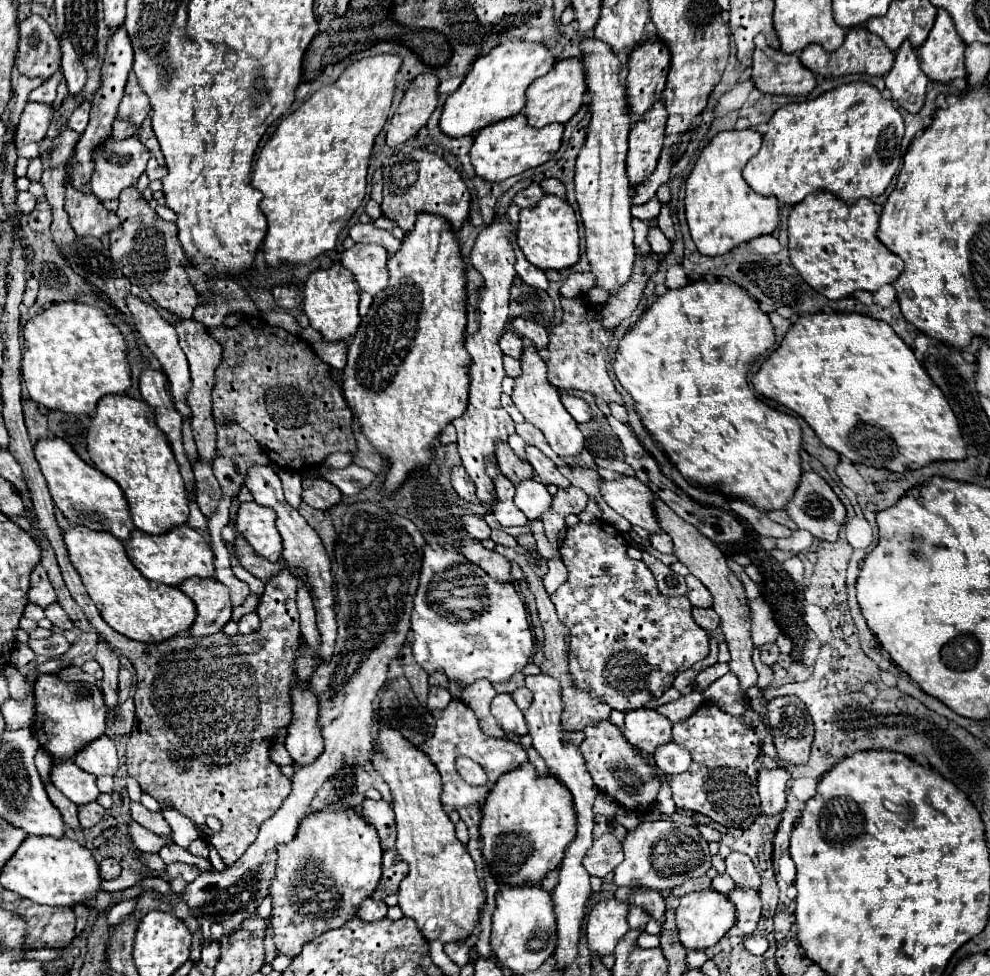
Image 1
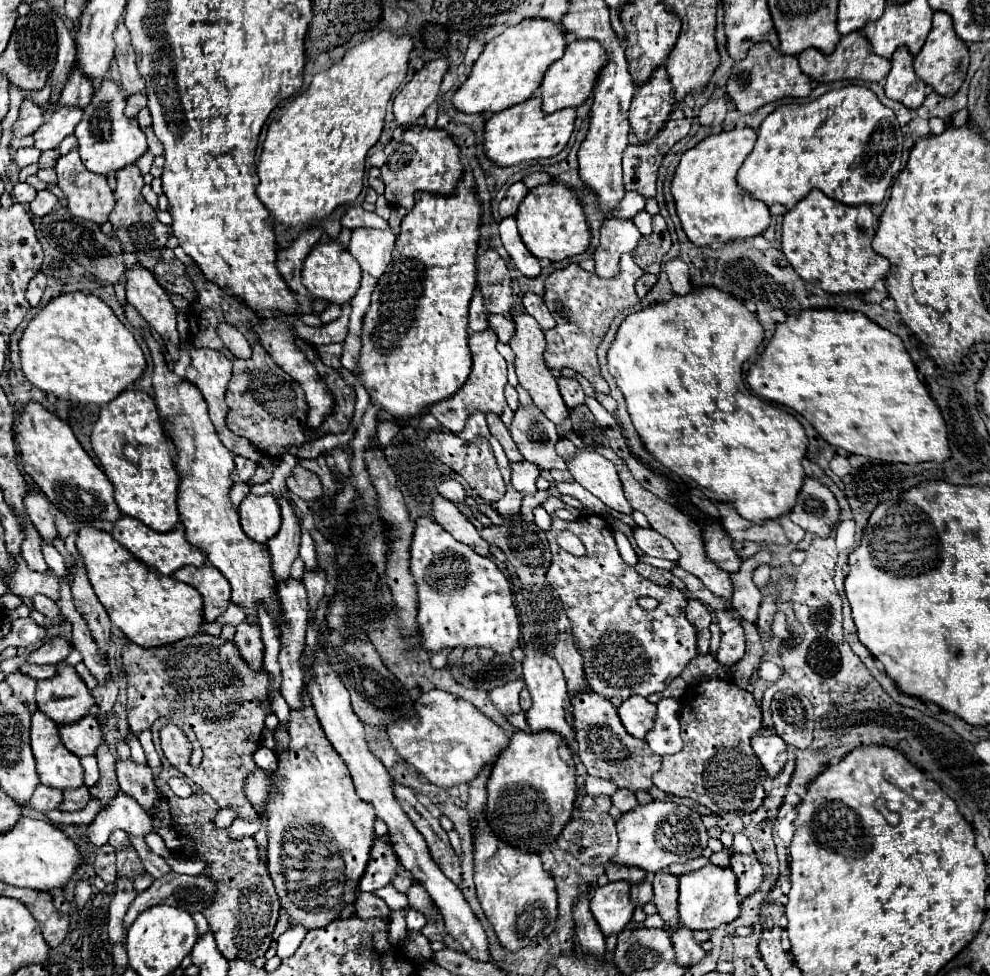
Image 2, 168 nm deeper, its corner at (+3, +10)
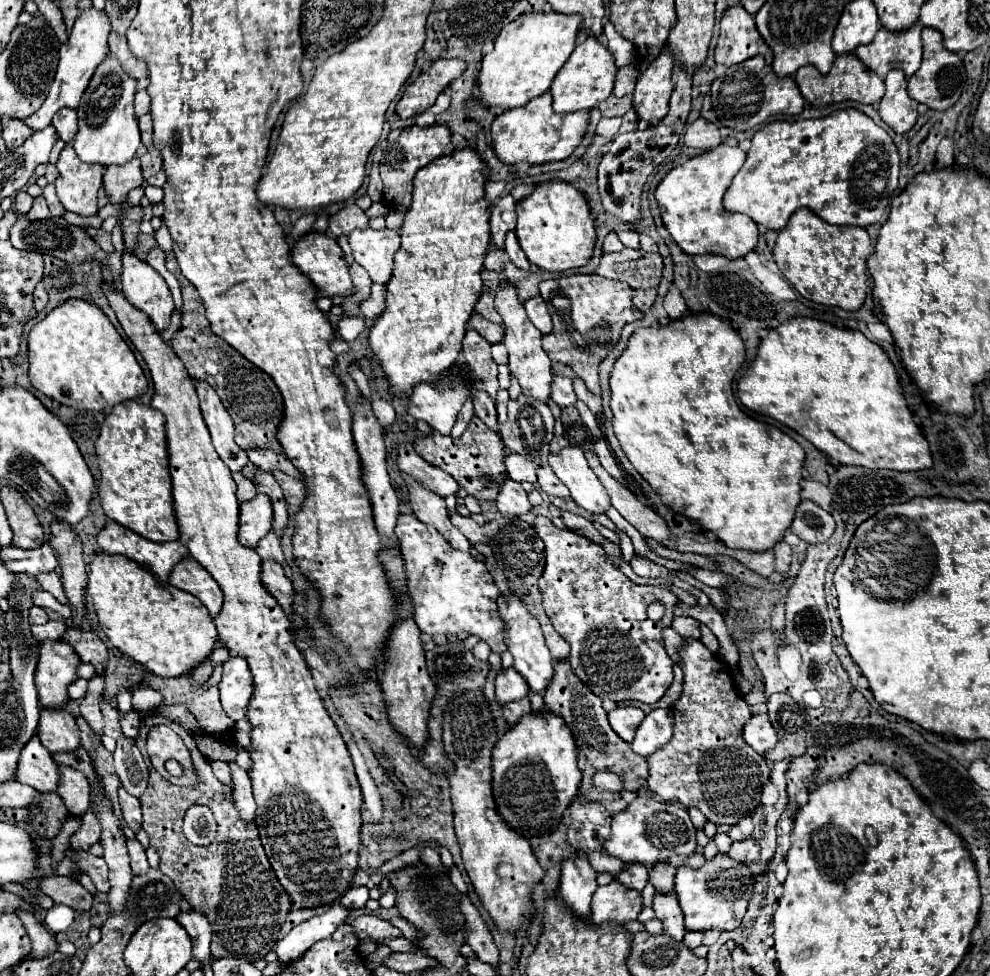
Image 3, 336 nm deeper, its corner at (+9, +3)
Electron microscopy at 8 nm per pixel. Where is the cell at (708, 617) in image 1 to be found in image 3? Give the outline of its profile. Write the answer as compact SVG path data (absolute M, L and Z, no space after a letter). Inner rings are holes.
M678 616L672 622L672 628L684 638L700 638L700 622L690 616Z

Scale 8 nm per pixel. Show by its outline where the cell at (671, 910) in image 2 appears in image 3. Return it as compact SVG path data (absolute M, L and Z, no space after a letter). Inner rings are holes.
M658 862L652 870L650 870L650 878L648 882L656 888L656 892L662 894L670 894L674 890L674 876L676 876L676 868L668 866L666 862Z

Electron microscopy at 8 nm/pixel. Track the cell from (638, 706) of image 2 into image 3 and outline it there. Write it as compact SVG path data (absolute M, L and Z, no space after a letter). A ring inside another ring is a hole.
M618 706L616 710L608 712L608 722L612 726L612 730L624 740L624 742L632 742L640 722L644 720L644 712L636 706Z

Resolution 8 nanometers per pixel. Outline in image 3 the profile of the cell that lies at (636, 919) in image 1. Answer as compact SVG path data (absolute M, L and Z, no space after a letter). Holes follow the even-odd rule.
M624 866L624 870L616 876L618 882L622 882L626 888L642 892L648 882L648 870L644 866Z

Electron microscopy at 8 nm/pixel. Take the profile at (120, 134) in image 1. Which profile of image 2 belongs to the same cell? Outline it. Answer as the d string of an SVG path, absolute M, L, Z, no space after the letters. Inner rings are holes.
M138 93L138 95L130 95L128 97L128 105L126 105L126 115L128 117L136 117L140 109L144 109L148 105L148 99L144 93Z

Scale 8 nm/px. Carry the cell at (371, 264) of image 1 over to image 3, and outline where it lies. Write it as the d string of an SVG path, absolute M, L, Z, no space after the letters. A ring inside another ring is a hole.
M354 230L350 236L354 260L368 272L372 282L386 284L392 276L394 254L400 248L400 236L394 230Z

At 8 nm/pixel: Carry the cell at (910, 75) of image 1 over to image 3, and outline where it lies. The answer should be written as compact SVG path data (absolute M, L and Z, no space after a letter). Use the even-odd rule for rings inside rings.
M890 70L886 76L886 92L878 102L880 118L898 134L908 132L918 118L918 102L908 98L906 74L902 70Z

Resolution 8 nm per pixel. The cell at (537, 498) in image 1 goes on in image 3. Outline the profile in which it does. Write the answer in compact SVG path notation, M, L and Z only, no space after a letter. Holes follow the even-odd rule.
M520 454L506 456L506 472L516 482L532 482L536 484L536 462L528 462L528 458L520 458Z

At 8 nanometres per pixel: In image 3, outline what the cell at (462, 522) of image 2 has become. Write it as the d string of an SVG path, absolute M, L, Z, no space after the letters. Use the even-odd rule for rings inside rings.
M404 474L404 480L408 484L408 492L410 492L410 504L412 510L416 514L416 518L432 528L436 528L454 550L460 552L470 552L470 542L464 538L464 534L460 534L456 530L456 526L450 522L444 498L440 498L438 494L432 494L430 490L424 490L424 486L420 486L414 478L408 478Z

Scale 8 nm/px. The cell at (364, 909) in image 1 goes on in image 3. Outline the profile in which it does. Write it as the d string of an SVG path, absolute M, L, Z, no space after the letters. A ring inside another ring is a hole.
M362 914L362 916L354 918L352 926L354 926L356 936L360 940L368 938L368 940L378 942L380 938L398 938L398 936L402 936L402 932L396 926L392 926L388 920L382 920L374 914Z

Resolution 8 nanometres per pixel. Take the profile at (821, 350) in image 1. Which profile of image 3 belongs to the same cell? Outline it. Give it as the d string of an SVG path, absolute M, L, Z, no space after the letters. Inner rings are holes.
M796 316L768 332L752 366L738 380L737 388L737 397L746 408L776 418L802 434L820 452L842 464L888 468L898 472L924 470L932 466L928 440L914 422L914 414L906 404L894 364L884 348L868 340L860 330L840 330L822 320Z

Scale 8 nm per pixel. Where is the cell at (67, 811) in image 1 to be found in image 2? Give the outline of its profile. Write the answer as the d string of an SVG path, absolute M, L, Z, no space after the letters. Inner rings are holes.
M38 785L32 799L30 799L30 807L36 811L48 811L48 809L58 809L62 801L62 791L54 789L54 787L46 787L46 785Z

